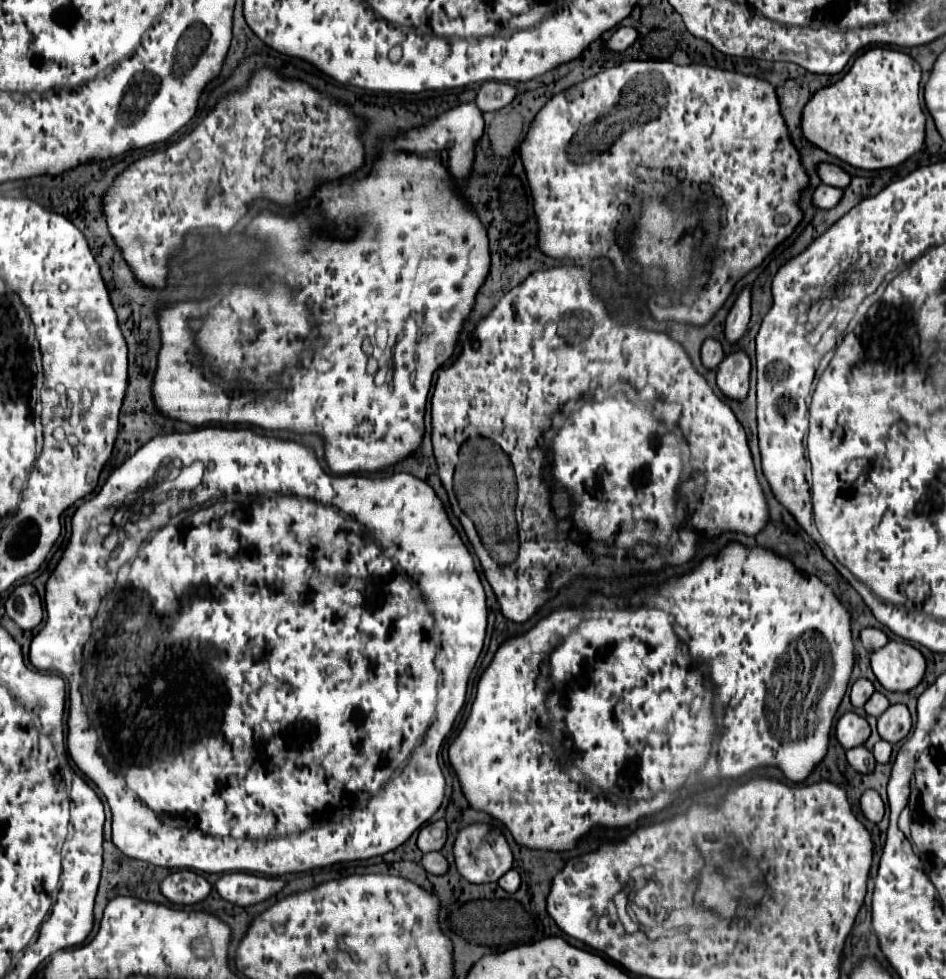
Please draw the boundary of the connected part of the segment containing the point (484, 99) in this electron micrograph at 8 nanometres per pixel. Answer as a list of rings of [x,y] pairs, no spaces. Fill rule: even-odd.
[[[483,82],[475,96],[475,104],[481,112],[497,112],[507,106],[515,94],[517,90],[505,82]]]

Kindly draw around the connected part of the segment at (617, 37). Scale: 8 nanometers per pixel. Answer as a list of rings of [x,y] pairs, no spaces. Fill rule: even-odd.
[[[621,26],[621,28],[611,36],[611,40],[607,42],[607,48],[609,48],[609,50],[615,50],[615,52],[623,52],[625,48],[629,48],[629,46],[637,40],[637,36],[639,36],[639,32],[637,32],[635,28],[631,28],[631,26]]]

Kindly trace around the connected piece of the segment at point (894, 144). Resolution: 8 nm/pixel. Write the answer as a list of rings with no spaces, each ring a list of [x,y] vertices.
[[[871,48],[855,60],[839,82],[813,94],[803,110],[801,130],[809,142],[855,168],[897,166],[923,146],[925,116],[919,104],[919,82],[921,68],[911,56]]]

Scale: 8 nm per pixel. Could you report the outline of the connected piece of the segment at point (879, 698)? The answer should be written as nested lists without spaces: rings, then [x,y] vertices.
[[[875,692],[875,694],[867,700],[867,704],[865,704],[865,712],[867,712],[869,716],[879,718],[879,716],[889,708],[889,706],[891,706],[889,700],[887,700],[881,692]]]

